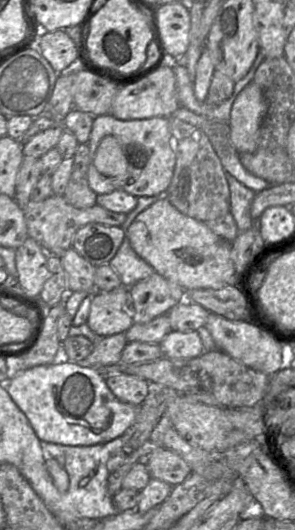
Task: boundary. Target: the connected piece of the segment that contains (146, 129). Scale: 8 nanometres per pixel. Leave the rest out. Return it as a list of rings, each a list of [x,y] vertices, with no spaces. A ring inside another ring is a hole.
[[[111,113],[95,116],[87,144],[89,147],[88,183],[97,195],[123,191],[135,197],[143,197],[160,195],[168,190],[176,165],[176,153],[169,118],[120,120]],[[108,135],[115,136],[119,140],[128,163],[126,174],[118,178],[103,176],[93,164],[99,144]]]

